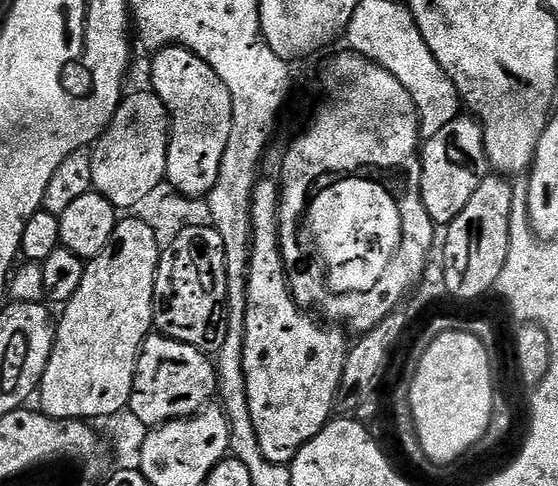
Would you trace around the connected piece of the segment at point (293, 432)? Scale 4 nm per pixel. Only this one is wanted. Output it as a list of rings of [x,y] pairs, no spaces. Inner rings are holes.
[[[257,182],[256,192],[252,195],[252,256],[248,266],[248,292],[246,293],[246,337],[244,341],[244,372],[246,373],[246,397],[250,401],[250,417],[254,420],[254,433],[258,433],[258,449],[262,457],[271,463],[291,464],[292,459],[325,427],[333,418],[336,405],[336,394],[342,381],[344,366],[348,360],[350,350],[350,339],[339,326],[325,325],[319,318],[313,317],[303,307],[296,304],[292,297],[292,291],[288,288],[288,274],[284,271],[284,260],[280,258],[280,200],[278,198],[278,187],[275,182]]]

